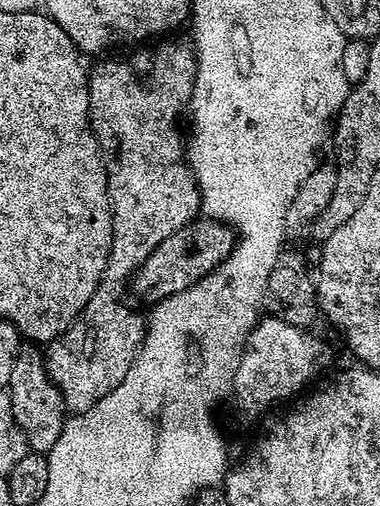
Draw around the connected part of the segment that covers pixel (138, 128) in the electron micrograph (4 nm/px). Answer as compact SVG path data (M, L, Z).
M160 40L155 44L141 45L144 47L141 50L134 51L129 58L105 57L103 60L100 60L105 60L105 62L98 63L93 70L91 67L88 74L88 121L92 123L92 133L96 135L96 142L100 145L100 155L104 158L104 170L108 174L108 200L112 204L112 243L108 249L108 262L104 266L104 271L94 296L90 296L90 300L86 304L86 308L80 313L79 318L68 329L62 331L55 340L47 343L46 349L43 351L44 367L48 370L48 375L52 377L52 383L58 388L65 407L73 415L85 414L90 408L94 408L94 404L98 404L98 400L102 400L102 396L114 392L114 388L118 388L118 384L122 384L122 380L126 380L126 372L130 372L130 368L140 351L140 346L144 343L146 318L143 313L139 314L138 311L131 310L120 297L123 296L124 290L126 294L126 287L129 285L132 275L144 265L144 261L148 259L150 252L154 252L154 248L158 248L158 244L162 244L162 240L166 240L166 236L178 232L201 213L200 189L196 186L196 177L193 176L192 167L188 164L186 142L182 134L180 138L180 109L183 106L185 109L192 97L192 89L196 79L196 52L191 41L164 41L168 40Z

